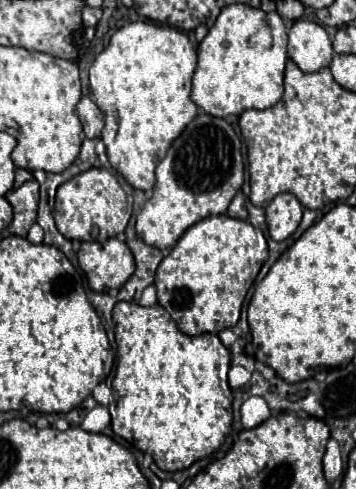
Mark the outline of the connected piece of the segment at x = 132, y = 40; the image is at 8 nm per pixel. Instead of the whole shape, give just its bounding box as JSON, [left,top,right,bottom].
[89,22,196,190]

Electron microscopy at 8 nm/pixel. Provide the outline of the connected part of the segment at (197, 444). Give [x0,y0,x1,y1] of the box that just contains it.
[108,302,233,472]

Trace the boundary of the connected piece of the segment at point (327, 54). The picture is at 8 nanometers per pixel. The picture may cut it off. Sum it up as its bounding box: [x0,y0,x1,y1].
[288,20,332,72]

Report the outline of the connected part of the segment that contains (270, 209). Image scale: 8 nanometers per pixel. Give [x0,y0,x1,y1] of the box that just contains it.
[266,194,302,240]

